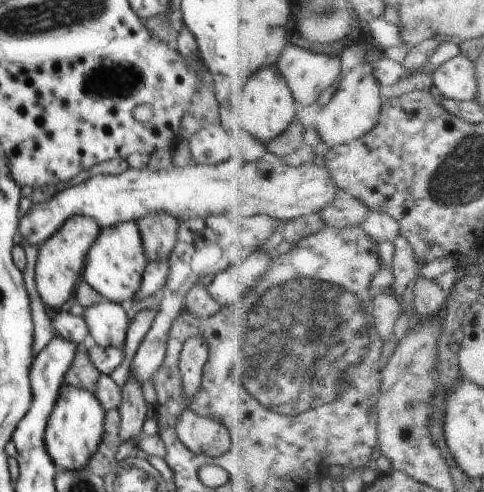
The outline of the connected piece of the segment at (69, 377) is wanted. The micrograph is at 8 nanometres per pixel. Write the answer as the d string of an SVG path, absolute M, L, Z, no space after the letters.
M80 344L77 346L73 365L65 374L64 384L94 393L101 375L101 372L91 363L87 349L84 348L83 344Z

